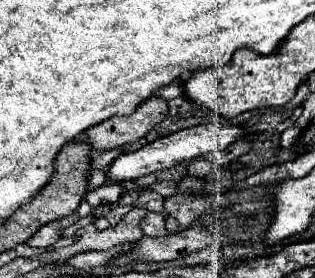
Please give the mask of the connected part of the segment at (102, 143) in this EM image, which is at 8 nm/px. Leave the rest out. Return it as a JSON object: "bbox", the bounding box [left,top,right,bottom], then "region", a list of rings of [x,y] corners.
{"bbox":[86,98,168,150],"region":[[[148,98],[128,116],[114,116],[104,120],[90,130],[86,130],[86,142],[92,150],[112,150],[124,144],[136,142],[146,136],[158,122],[162,122],[168,114],[166,100]]]}

